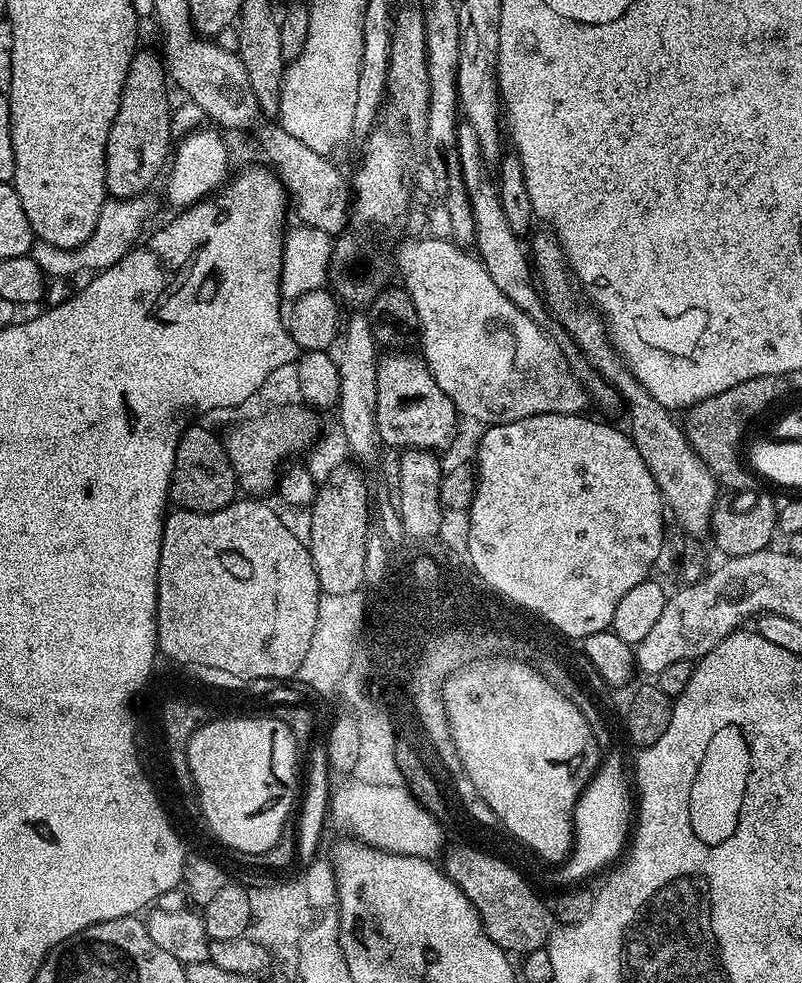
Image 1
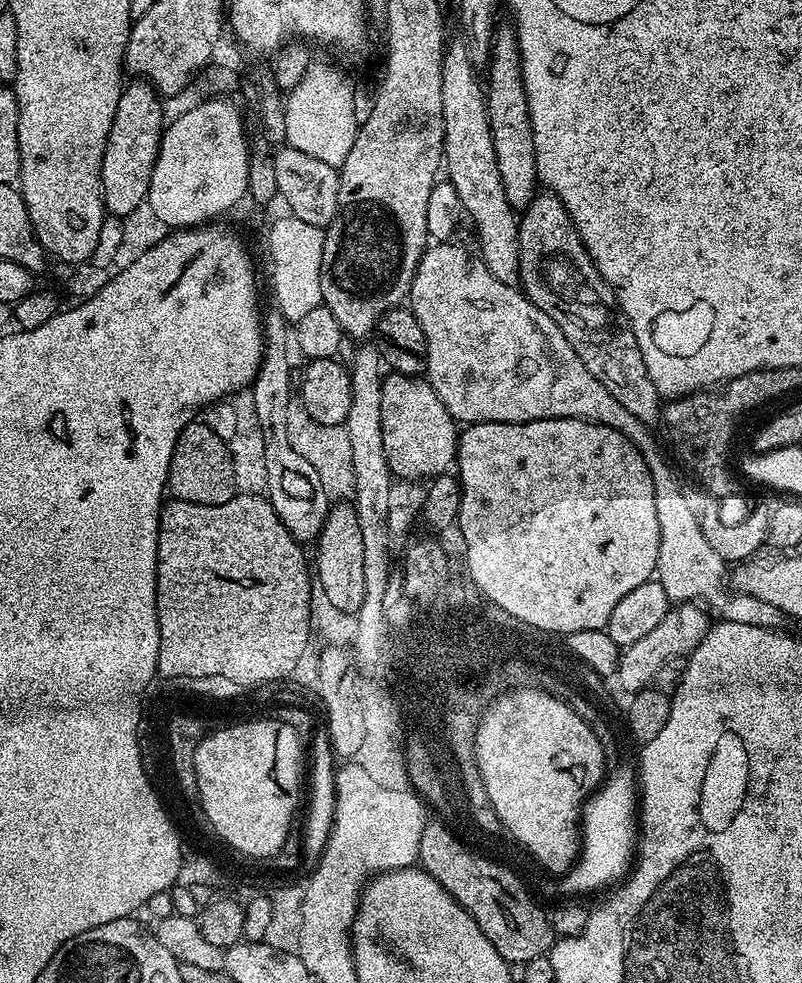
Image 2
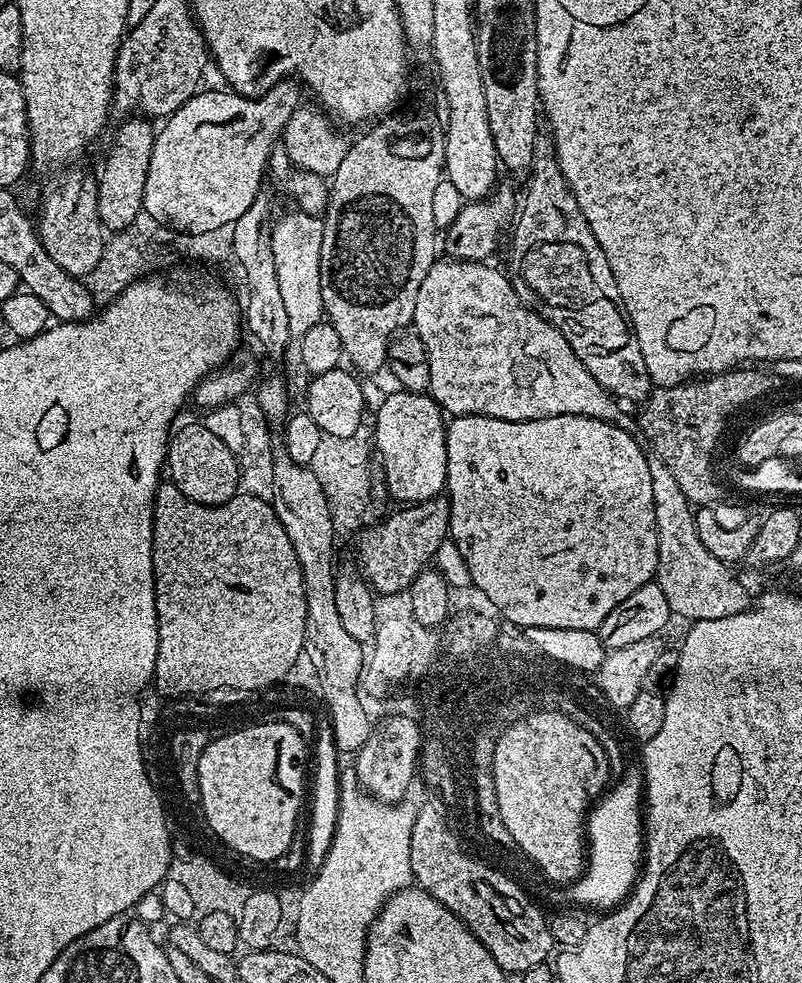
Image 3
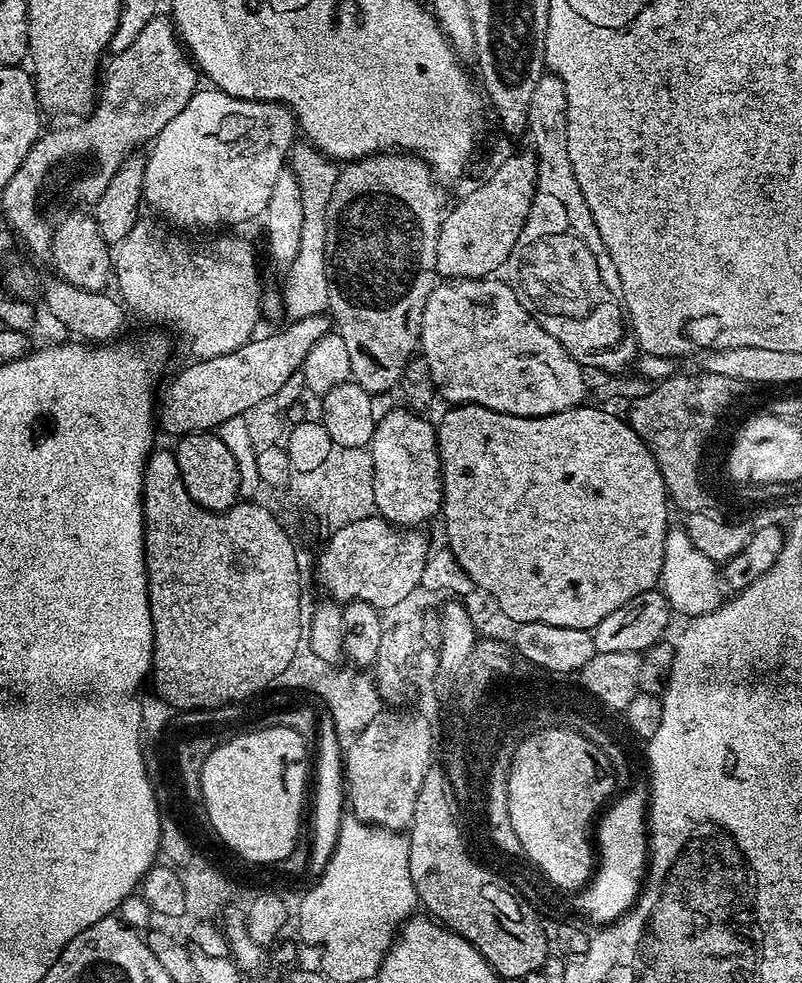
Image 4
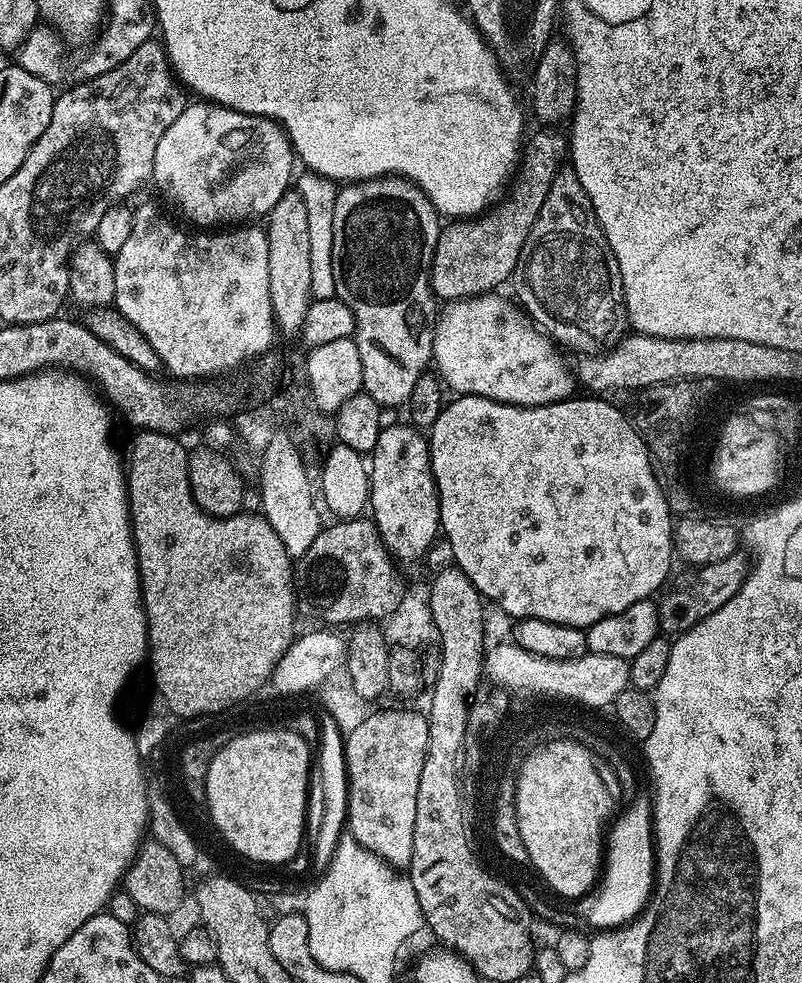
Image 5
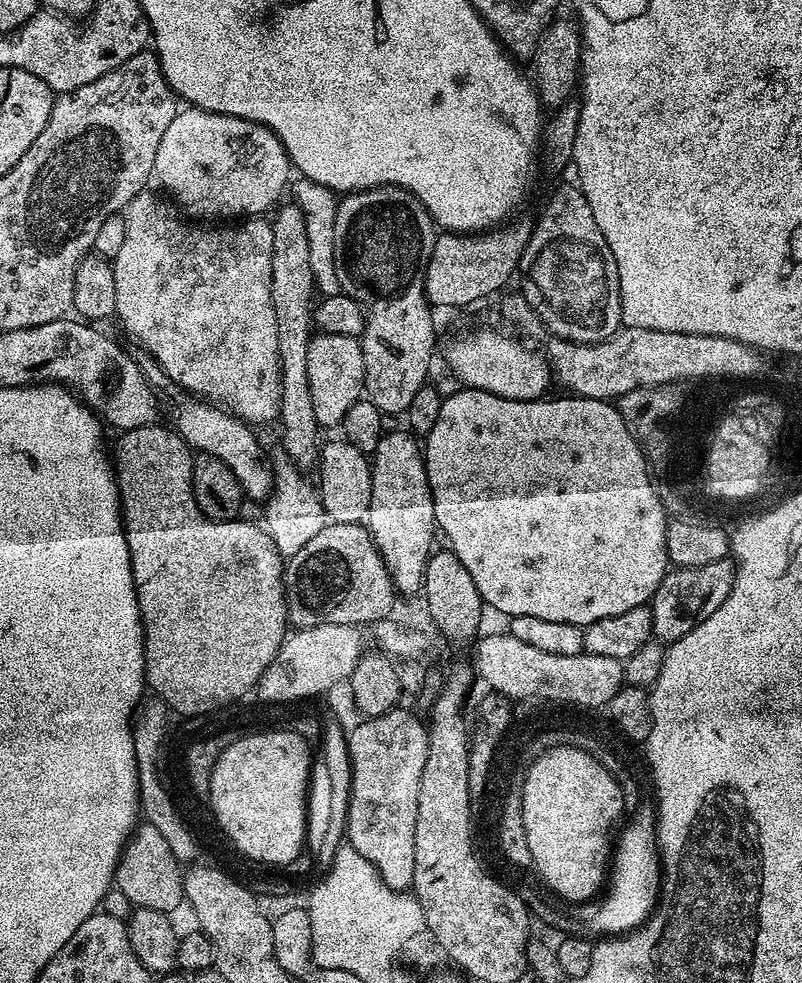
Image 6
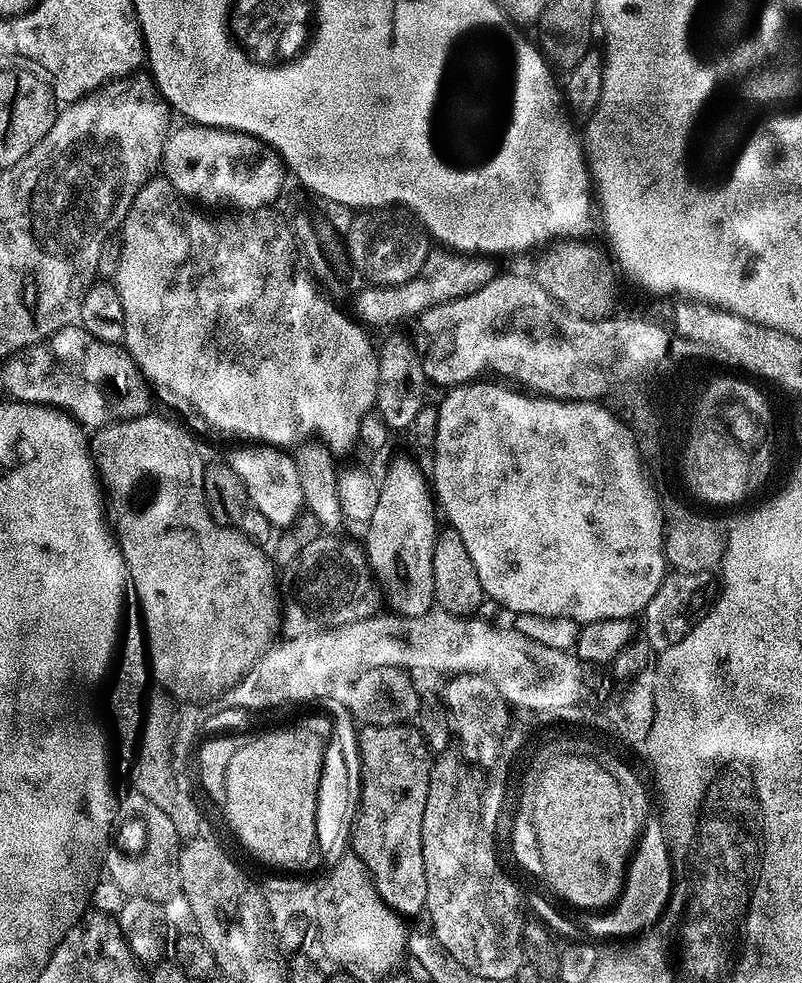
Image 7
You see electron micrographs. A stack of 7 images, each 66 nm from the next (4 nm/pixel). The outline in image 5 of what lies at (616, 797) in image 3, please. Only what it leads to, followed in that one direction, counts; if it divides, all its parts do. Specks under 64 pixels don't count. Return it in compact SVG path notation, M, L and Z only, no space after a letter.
M638 792L611 823L606 836L602 879L606 888L584 900L578 912L596 922L596 930L623 927L640 915L655 885L654 806L651 797Z

